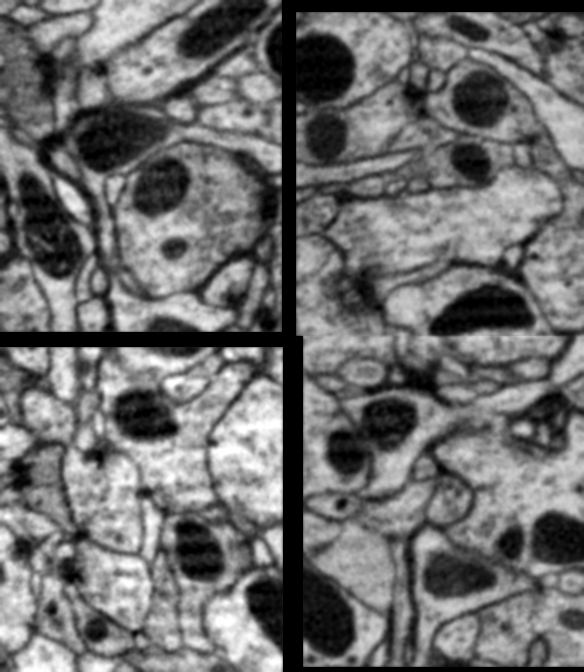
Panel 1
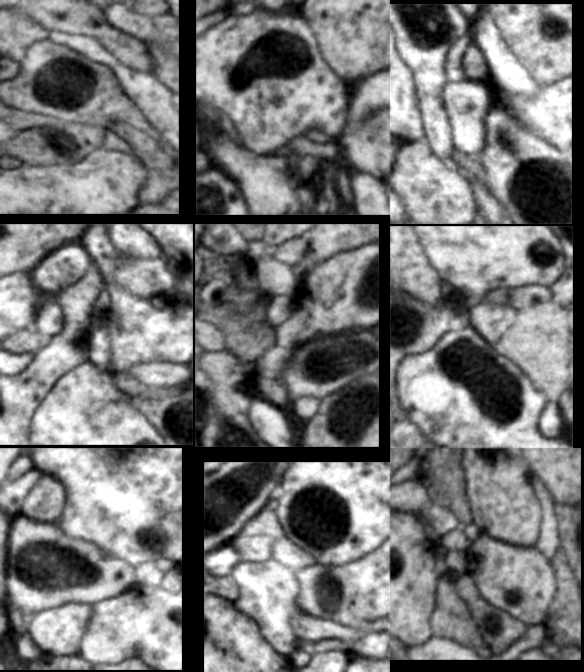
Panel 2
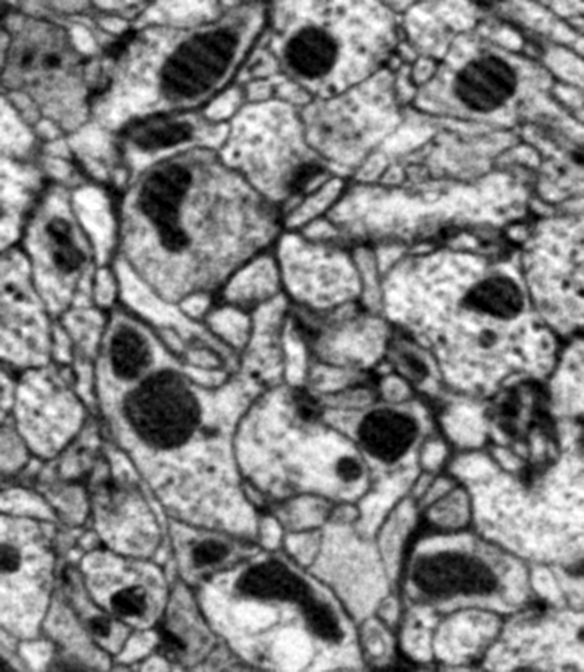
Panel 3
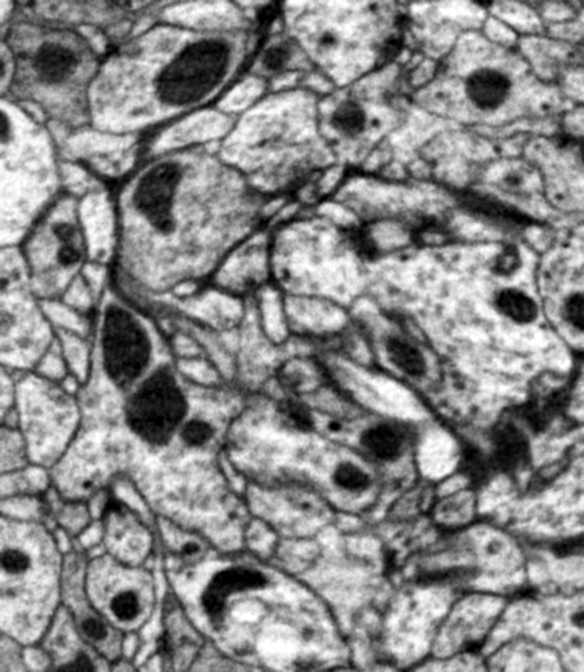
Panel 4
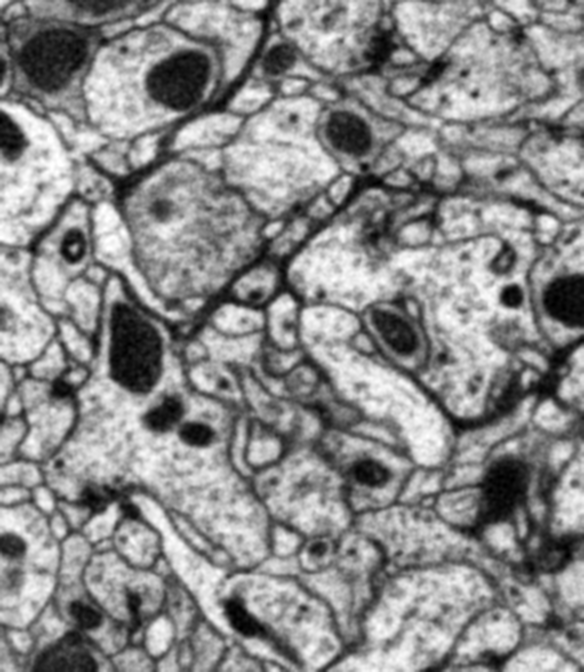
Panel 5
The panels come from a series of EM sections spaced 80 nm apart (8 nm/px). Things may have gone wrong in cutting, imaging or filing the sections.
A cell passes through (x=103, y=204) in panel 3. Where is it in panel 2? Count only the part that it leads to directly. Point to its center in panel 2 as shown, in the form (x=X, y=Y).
(x=271, y=424)

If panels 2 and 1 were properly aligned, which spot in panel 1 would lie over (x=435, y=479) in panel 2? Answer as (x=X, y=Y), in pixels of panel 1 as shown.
(x=36, y=488)

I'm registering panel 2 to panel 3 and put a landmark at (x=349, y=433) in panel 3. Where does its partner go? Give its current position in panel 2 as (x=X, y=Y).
(x=153, y=420)

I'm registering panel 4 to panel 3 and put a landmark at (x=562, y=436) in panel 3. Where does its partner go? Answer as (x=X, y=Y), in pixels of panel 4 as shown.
(x=574, y=440)

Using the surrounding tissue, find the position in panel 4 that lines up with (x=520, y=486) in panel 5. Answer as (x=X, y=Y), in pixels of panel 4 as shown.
(x=525, y=484)

